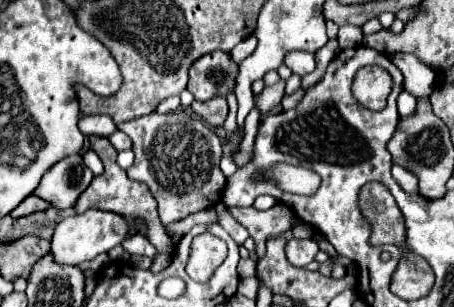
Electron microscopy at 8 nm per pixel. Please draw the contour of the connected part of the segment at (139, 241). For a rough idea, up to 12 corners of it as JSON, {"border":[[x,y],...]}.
{"border":[[143,234],[129,236],[121,244],[131,256],[145,254],[153,258],[157,252]]}

